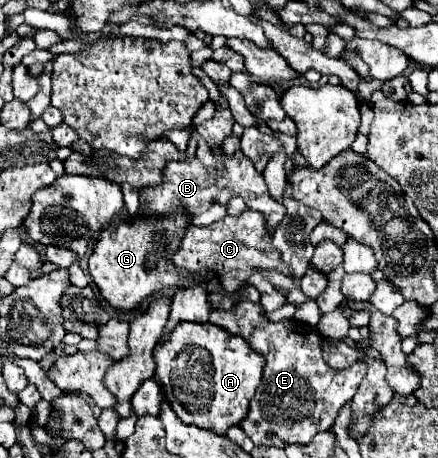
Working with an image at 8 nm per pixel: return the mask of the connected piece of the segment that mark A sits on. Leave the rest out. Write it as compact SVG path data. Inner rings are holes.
M183 321L175 327L167 343L153 349L155 375L165 401L183 423L211 429L225 435L229 427L239 425L249 413L249 401L261 385L265 361L249 349L247 341L231 335L217 325L199 325Z

